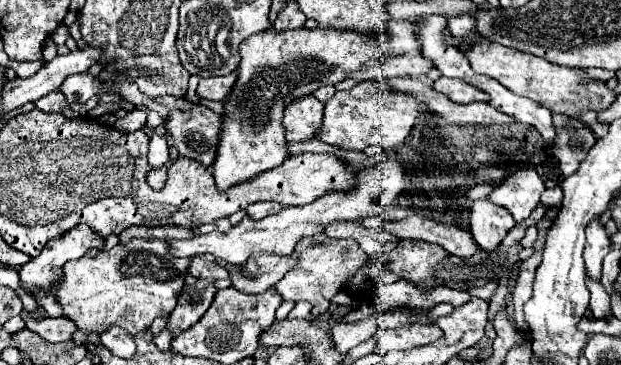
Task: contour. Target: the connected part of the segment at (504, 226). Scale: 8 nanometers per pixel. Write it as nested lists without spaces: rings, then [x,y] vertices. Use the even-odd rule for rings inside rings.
[[[489,199],[475,201],[471,207],[471,235],[475,243],[487,253],[499,247],[513,225],[513,217],[505,213],[505,209],[493,205]]]

